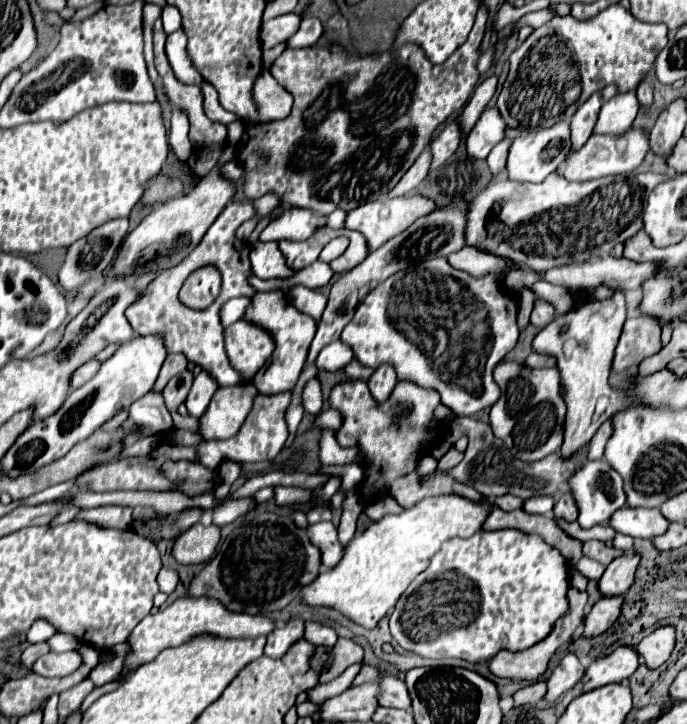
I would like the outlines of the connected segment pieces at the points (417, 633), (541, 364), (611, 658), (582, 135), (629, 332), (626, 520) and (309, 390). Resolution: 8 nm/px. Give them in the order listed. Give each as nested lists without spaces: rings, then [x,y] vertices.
[[[479,530],[477,534],[473,534],[471,538],[463,540],[463,538],[451,538],[447,540],[441,550],[433,556],[431,564],[427,566],[427,570],[423,570],[411,584],[409,588],[401,594],[401,598],[397,600],[393,614],[389,616],[389,628],[391,628],[391,636],[395,638],[395,642],[409,650],[415,652],[423,658],[461,658],[467,662],[481,662],[481,660],[489,660],[493,658],[497,652],[501,650],[511,650],[511,652],[521,652],[525,648],[531,648],[533,644],[537,644],[539,640],[545,640],[545,636],[549,636],[549,632],[553,630],[553,624],[563,618],[569,612],[569,600],[567,600],[567,590],[569,590],[569,562],[565,560],[565,556],[561,556],[561,552],[553,546],[549,546],[547,542],[543,542],[537,534],[525,534],[521,530]]]
[[[533,352],[525,360],[525,366],[529,366],[529,368],[549,368],[549,366],[553,366],[553,356],[541,356],[541,354]]]
[[[621,646],[613,654],[591,662],[591,666],[583,674],[581,692],[589,692],[611,682],[623,682],[637,670],[637,666],[639,666],[639,654],[629,646]]]
[[[595,92],[587,102],[583,102],[577,112],[571,116],[571,152],[575,152],[577,148],[581,148],[587,138],[593,134],[593,126],[597,122],[599,110],[601,110],[601,92]]]
[[[631,316],[625,320],[619,344],[615,348],[615,358],[613,358],[613,372],[625,372],[631,366],[639,366],[641,360],[645,360],[647,356],[653,356],[661,350],[661,324],[659,320],[653,320],[651,316]]]
[[[623,506],[611,518],[611,528],[631,538],[653,540],[653,536],[661,536],[669,528],[669,520],[665,520],[659,508],[627,508]]]
[[[313,378],[305,384],[305,388],[303,388],[303,406],[309,414],[315,414],[315,416],[321,414],[323,396],[321,396],[321,386],[319,386],[317,378]]]

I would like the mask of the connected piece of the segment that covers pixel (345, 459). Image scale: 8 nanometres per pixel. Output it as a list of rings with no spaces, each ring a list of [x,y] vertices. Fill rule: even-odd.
[[[323,430],[319,440],[319,460],[325,466],[356,464],[360,460],[358,448],[341,448],[334,430]]]

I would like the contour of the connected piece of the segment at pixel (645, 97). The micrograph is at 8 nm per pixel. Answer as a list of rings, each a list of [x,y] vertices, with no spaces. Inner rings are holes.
[[[647,78],[641,80],[641,84],[639,84],[639,88],[637,88],[637,100],[639,100],[641,106],[651,106],[651,104],[653,104],[653,88],[651,88],[651,84],[647,82]]]

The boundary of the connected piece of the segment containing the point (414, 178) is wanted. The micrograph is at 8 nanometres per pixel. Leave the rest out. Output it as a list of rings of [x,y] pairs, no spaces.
[[[429,148],[415,160],[415,164],[405,172],[405,176],[397,182],[397,186],[389,192],[391,198],[397,198],[397,196],[407,196],[411,190],[415,190],[423,180],[425,176],[429,174],[429,166],[431,166],[431,156],[429,156]]]

